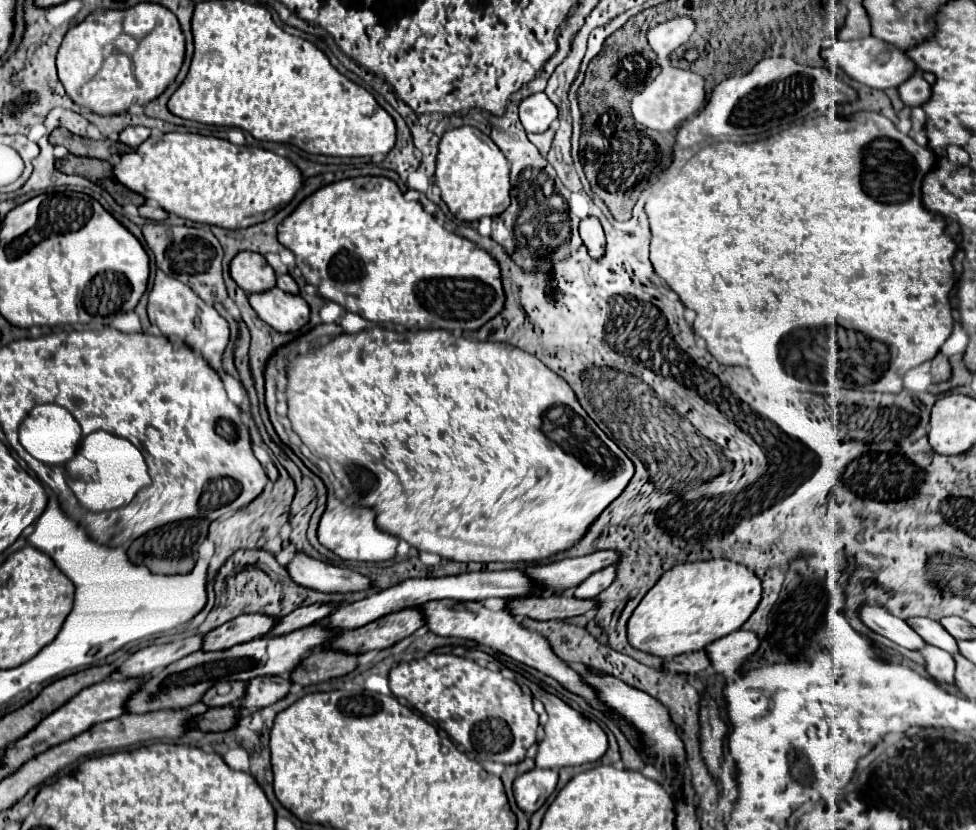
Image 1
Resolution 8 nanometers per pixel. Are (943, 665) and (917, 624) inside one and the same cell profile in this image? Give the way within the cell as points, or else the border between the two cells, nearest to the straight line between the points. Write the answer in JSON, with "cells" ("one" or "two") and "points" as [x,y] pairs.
{"cells":"two","points":[[925,643],[931,644],[932,646],[937,646],[938,648],[946,650],[946,652],[949,652],[953,655]]}

